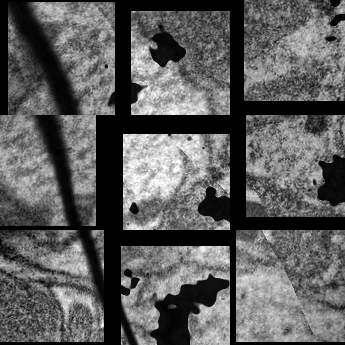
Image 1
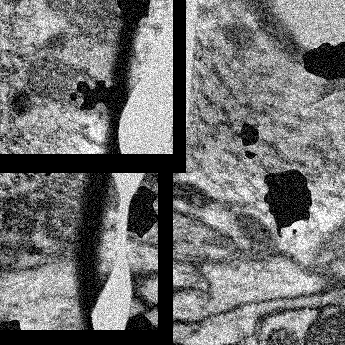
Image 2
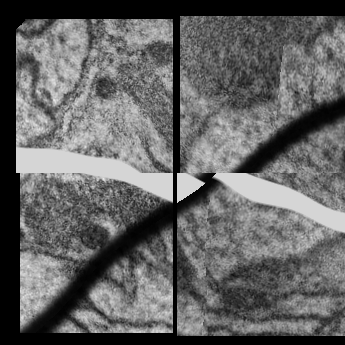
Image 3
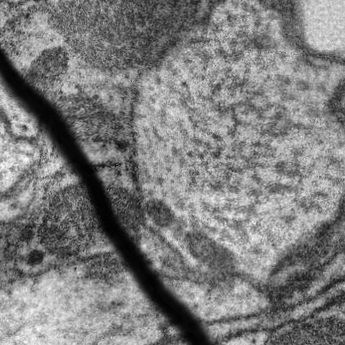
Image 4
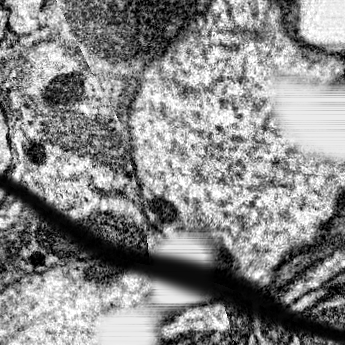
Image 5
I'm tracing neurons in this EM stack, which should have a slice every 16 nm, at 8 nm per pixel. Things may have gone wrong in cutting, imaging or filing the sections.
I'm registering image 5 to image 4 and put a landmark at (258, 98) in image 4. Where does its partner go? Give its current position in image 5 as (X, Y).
(255, 92)

